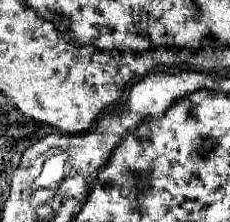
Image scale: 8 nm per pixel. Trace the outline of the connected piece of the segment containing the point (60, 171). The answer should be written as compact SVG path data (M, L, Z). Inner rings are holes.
M51 153L51 161L47 161L47 165L43 165L43 173L39 173L39 181L35 181L35 189L51 189L51 193L55 193L55 189L59 189L59 181L61 177L67 177L67 157L63 157L63 165L57 163L55 153Z

